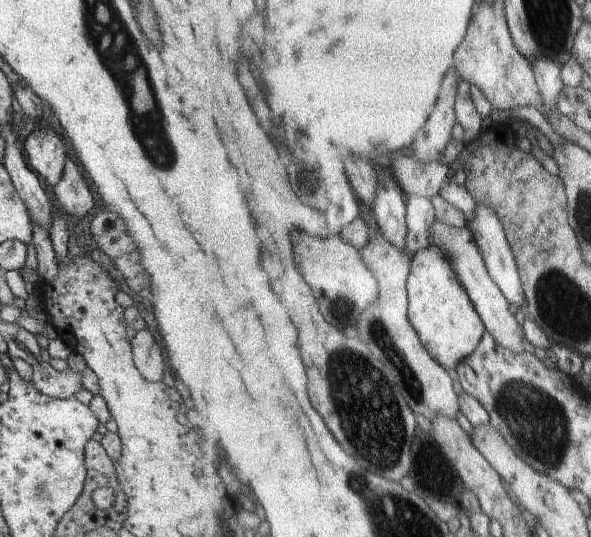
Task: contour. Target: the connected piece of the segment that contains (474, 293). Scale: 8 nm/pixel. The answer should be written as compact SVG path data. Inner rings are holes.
M436 222L436 226L432 228L432 242L438 244L450 254L450 258L454 258L454 266L464 282L464 286L470 290L470 296L474 298L476 306L485 319L489 328L498 339L498 342L518 354L526 352L524 349L524 340L527 339L525 325L518 322L516 314L510 311L511 300L506 296L506 292L496 282L493 274L490 272L488 263L486 262L486 255L482 252L482 247L478 242L478 237L474 234L474 230L470 226L464 228L456 228L452 224L445 224L444 222Z

